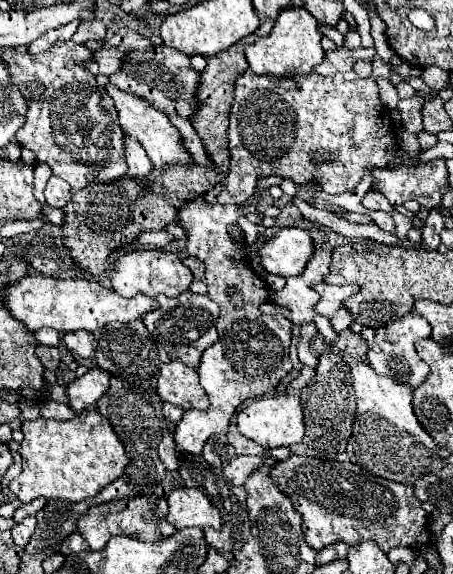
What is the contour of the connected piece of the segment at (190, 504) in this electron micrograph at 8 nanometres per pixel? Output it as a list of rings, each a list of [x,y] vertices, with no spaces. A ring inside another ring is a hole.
[[[172,489],[168,493],[168,523],[178,529],[184,527],[214,527],[222,529],[218,509],[198,489]]]

